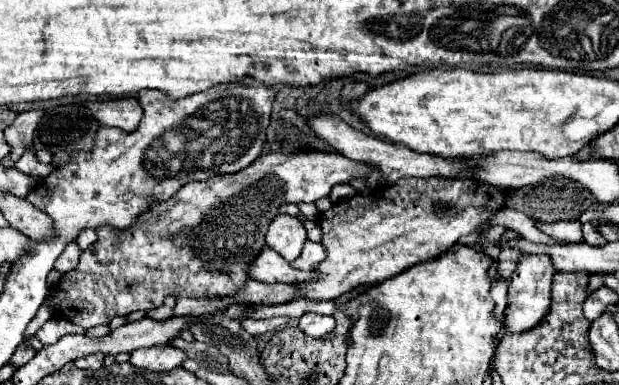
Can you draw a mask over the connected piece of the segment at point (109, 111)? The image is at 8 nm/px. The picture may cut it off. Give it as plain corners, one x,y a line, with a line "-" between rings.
122,98
122,100
108,100
108,102
86,102
92,110
94,118
104,126
116,126
120,130
132,132
136,130
138,122
142,120
142,106
138,98

